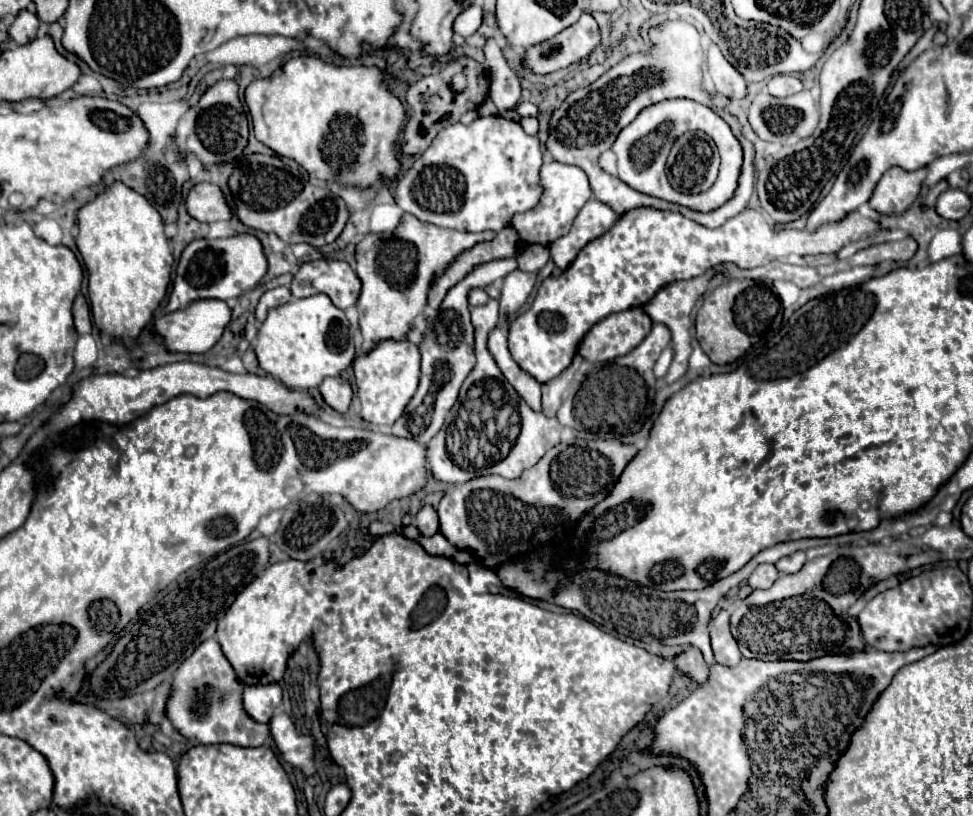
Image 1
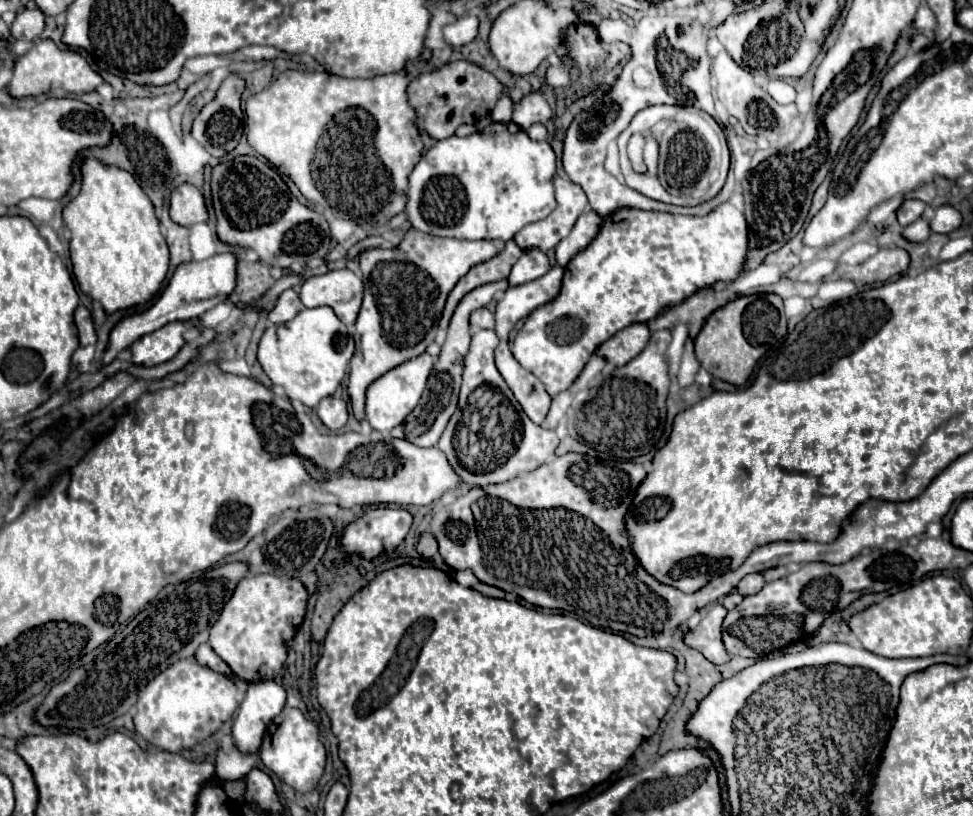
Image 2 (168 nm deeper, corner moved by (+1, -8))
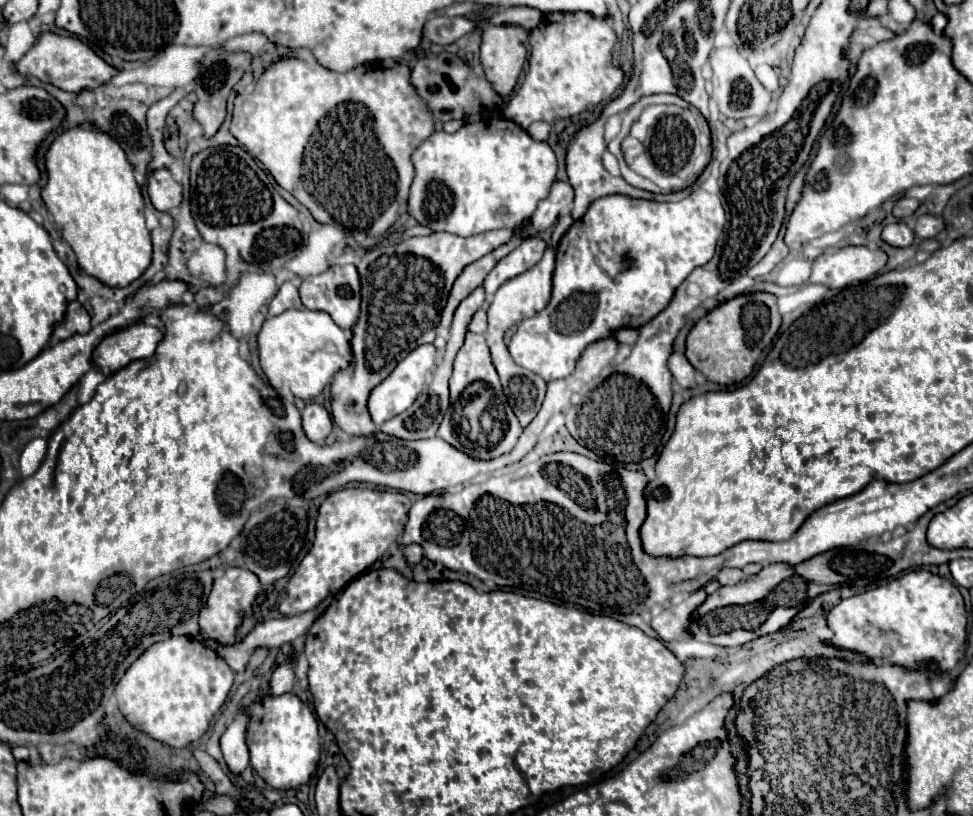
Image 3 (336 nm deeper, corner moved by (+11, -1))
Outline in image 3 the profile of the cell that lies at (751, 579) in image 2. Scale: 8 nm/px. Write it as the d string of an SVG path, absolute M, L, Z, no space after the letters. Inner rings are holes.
M722 569L716 579L718 579L722 585L736 585L738 581L744 579L744 573L742 573L742 569Z

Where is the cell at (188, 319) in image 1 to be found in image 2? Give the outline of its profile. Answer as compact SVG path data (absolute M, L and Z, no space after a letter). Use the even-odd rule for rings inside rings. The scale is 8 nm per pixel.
M170 322L164 328L138 338L130 346L132 362L150 368L150 366L158 366L162 362L172 360L178 354L178 350L184 346L182 334L186 330L188 330L188 324Z

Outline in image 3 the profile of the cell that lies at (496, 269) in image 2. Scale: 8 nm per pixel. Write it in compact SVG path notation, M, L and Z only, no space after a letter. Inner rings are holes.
M510 239L508 243L500 245L496 251L480 257L476 263L470 263L468 267L464 267L464 271L458 275L456 283L452 285L452 291L448 295L448 301L446 301L446 307L442 311L442 319L440 319L440 325L438 325L438 341L446 341L448 339L448 329L450 329L450 321L452 321L452 315L456 311L456 307L460 305L460 301L464 297L470 295L472 289L476 289L478 285L484 283L484 277L494 269L494 265L506 257L510 251L514 251L518 245L516 239Z

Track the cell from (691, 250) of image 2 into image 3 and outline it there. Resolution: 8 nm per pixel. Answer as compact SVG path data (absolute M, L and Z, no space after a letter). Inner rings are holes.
M696 189L678 203L656 203L626 195L608 195L596 199L584 217L574 221L574 225L562 237L556 249L552 299L540 313L524 319L518 325L508 345L512 359L520 367L540 375L544 381L568 377L586 345L610 337L620 327L638 329L648 323L648 319L656 317L670 303L676 287L696 267L714 257L714 247L724 223L726 211L720 197L704 189Z

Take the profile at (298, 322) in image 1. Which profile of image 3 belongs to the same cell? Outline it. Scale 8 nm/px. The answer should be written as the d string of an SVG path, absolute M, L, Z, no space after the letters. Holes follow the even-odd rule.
M288 309L282 315L268 317L258 333L258 357L264 375L274 389L288 387L294 397L304 401L322 393L330 377L352 361L350 341L332 317L324 311Z

